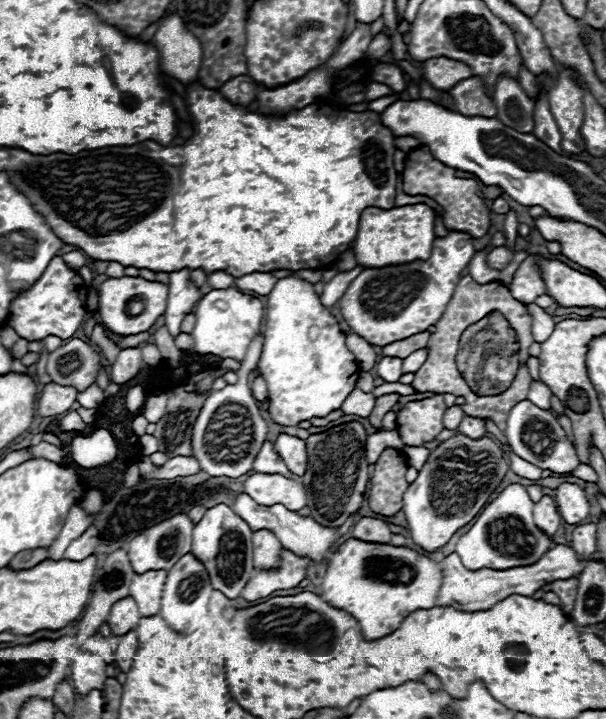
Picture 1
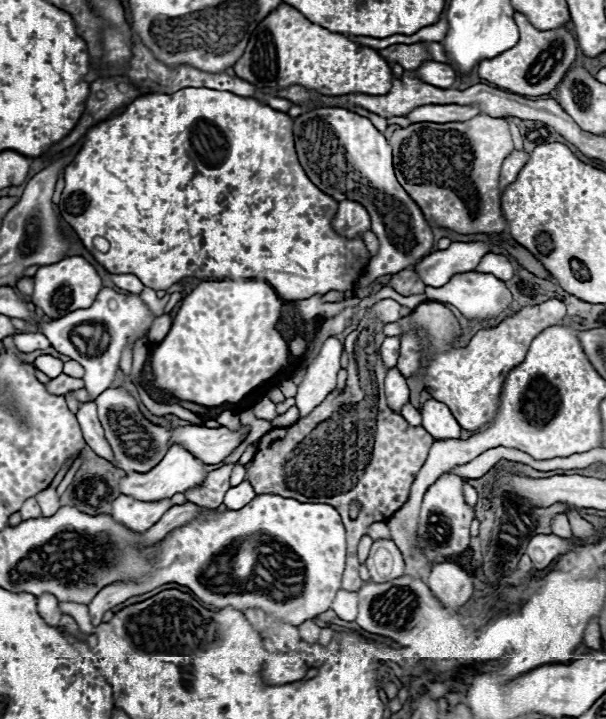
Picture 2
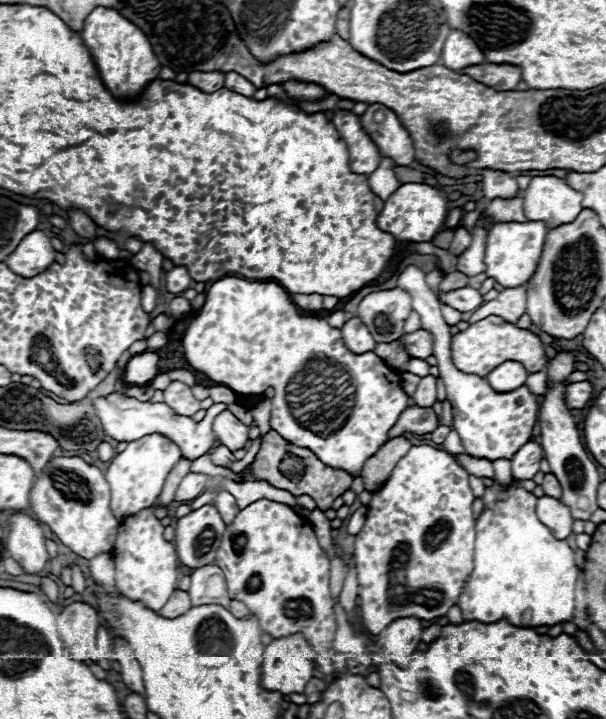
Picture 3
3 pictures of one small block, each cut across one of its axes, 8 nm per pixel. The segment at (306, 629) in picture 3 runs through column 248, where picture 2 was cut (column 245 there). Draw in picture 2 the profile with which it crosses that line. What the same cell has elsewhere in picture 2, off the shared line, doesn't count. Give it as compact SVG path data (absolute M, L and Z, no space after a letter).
M256 494L252 502L240 510L202 512L192 522L168 532L168 536L160 542L160 550L156 550L156 558L152 558L152 562L156 562L156 570L146 574L144 582L116 582L116 586L104 586L104 590L100 590L100 594L96 594L96 598L88 604L90 618L92 624L98 626L104 612L116 604L122 604L126 598L140 596L162 584L176 582L190 588L194 598L204 604L234 610L258 608L266 614L272 614L274 618L280 618L280 622L300 626L302 622L330 610L336 590L340 590L344 558L346 534L336 508L328 504L298 502L278 494Z

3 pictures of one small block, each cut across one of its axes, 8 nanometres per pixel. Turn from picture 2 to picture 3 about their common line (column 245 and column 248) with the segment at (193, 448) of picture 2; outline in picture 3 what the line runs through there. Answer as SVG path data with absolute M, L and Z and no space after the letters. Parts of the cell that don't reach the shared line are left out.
M224 410L214 420L214 434L216 434L216 438L218 438L220 444L224 444L228 450L236 452L236 450L240 450L240 448L246 446L250 428L244 426L232 412Z

